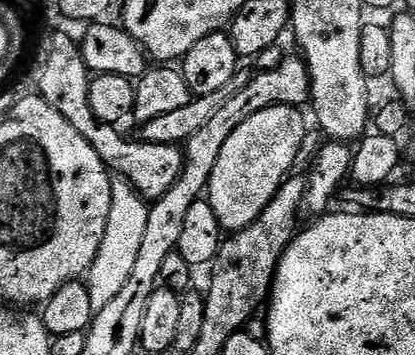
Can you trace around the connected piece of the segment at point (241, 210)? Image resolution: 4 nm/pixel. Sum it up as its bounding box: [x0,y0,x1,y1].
[206,106,308,231]

